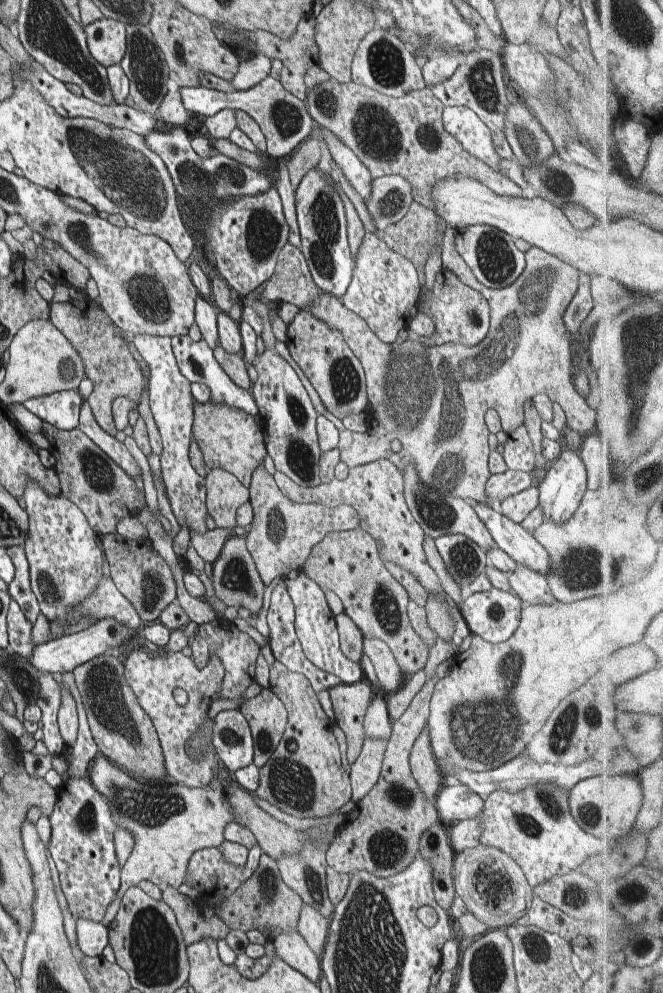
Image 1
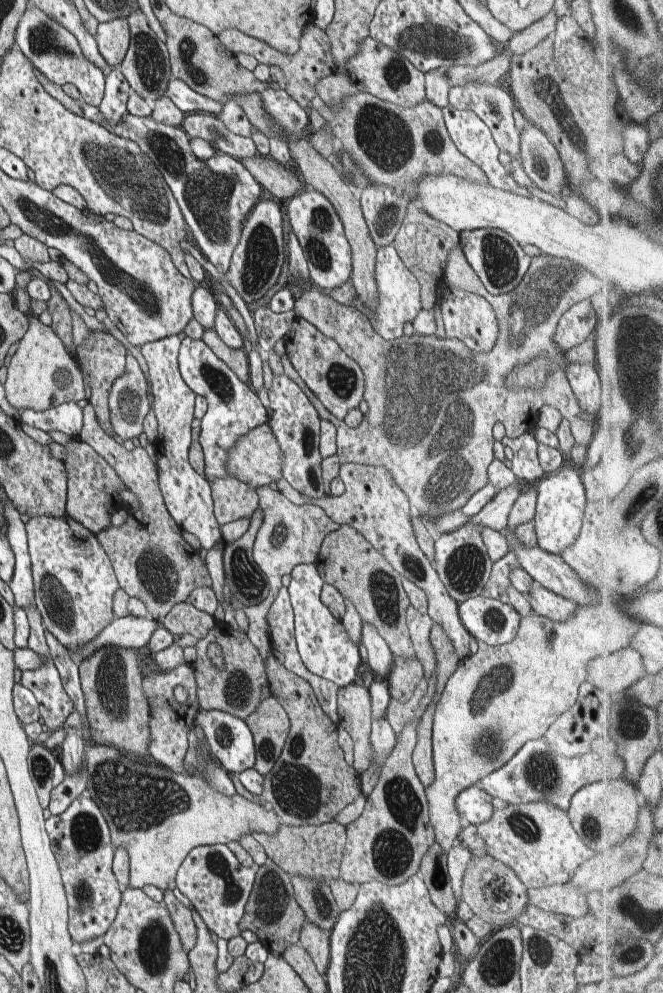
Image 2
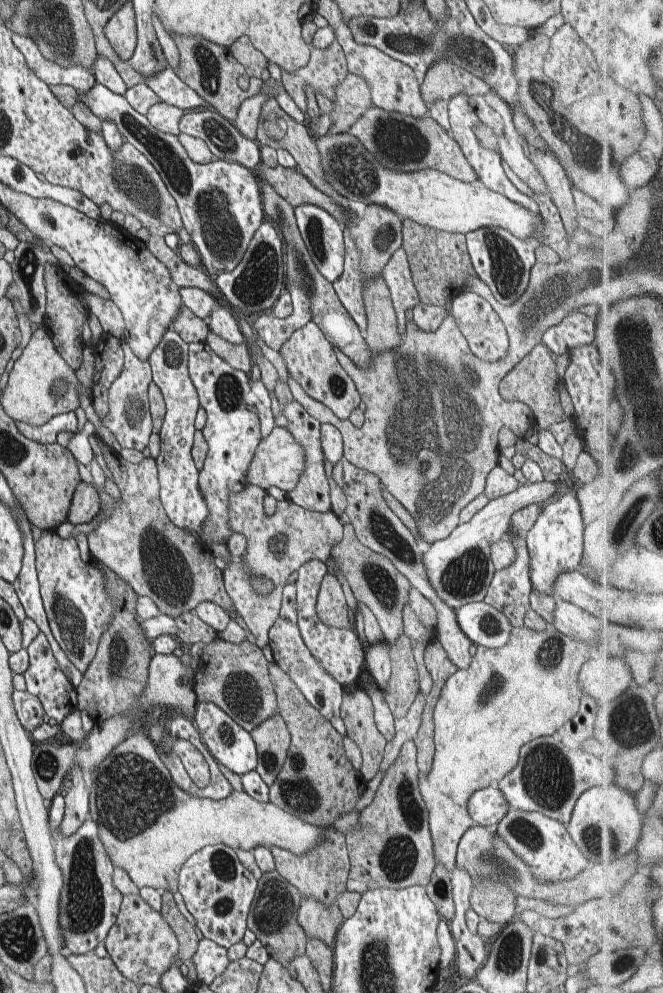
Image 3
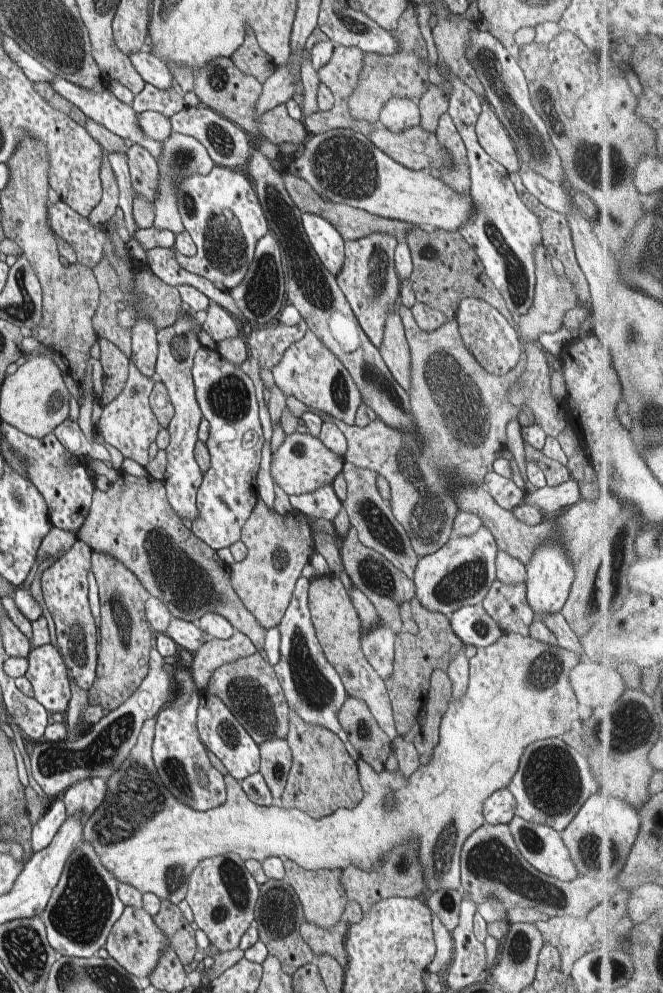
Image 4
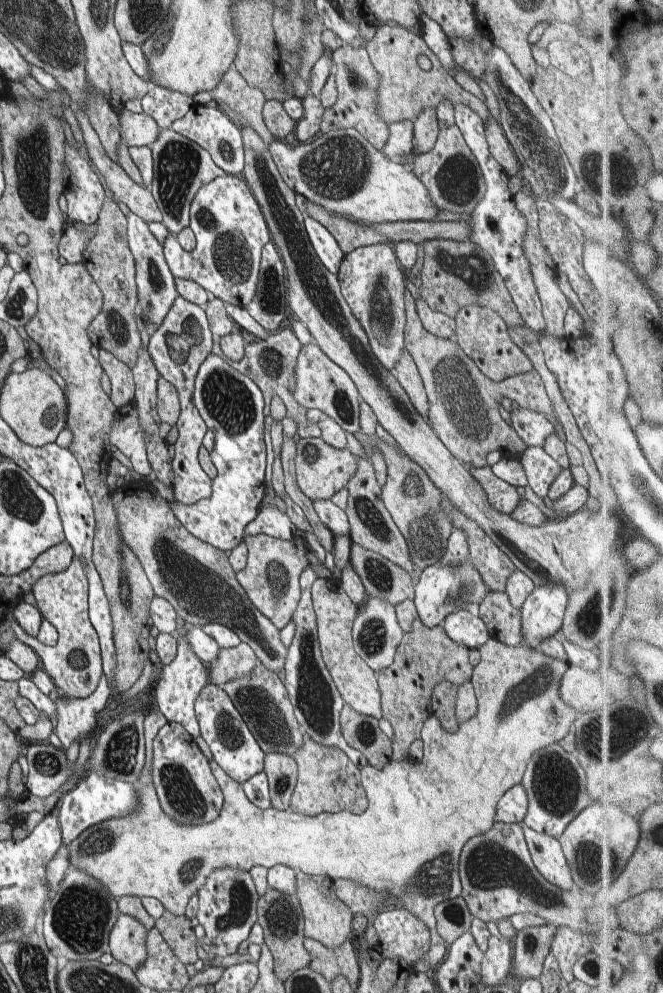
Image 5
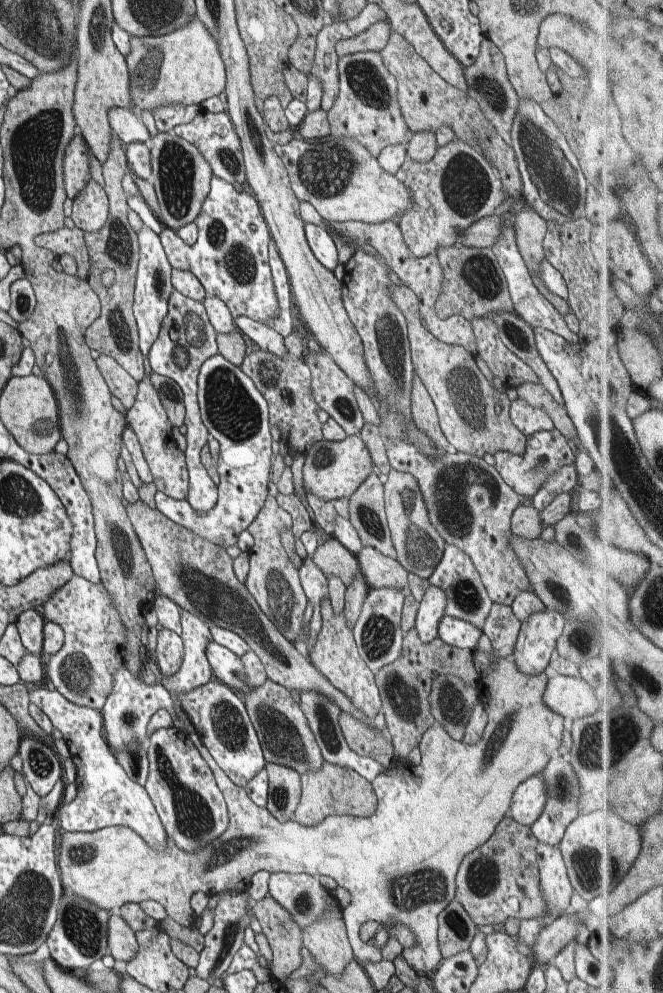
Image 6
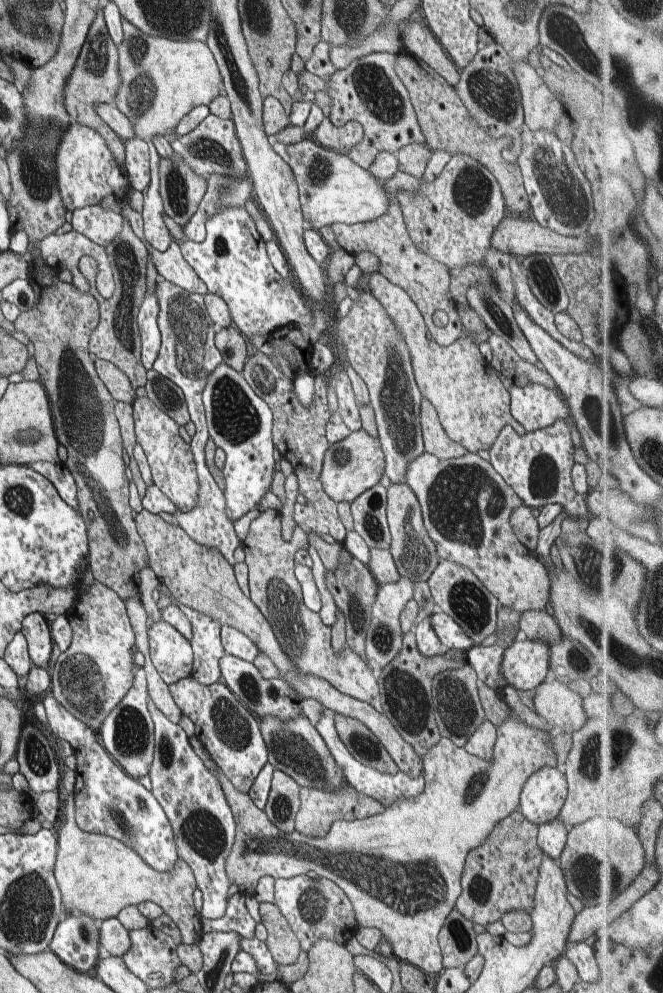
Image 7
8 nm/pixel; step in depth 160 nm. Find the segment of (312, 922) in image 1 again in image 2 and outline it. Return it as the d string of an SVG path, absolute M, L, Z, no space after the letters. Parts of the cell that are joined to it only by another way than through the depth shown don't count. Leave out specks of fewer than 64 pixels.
M306 922L302 927L298 944L312 957L318 972L324 977L329 963L329 932Z

